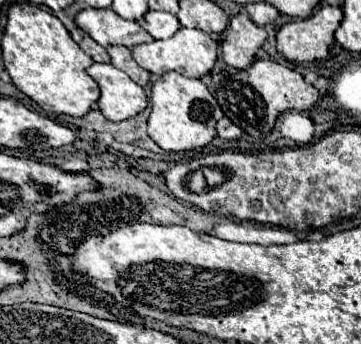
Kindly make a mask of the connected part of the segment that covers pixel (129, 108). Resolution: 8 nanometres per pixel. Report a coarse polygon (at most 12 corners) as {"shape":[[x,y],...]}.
{"shape":[[111,63],[87,73],[101,89],[99,109],[123,121],[147,107],[141,85]]}

